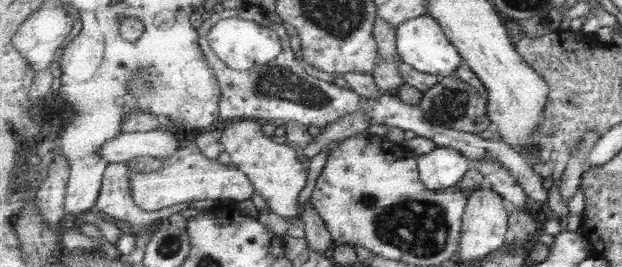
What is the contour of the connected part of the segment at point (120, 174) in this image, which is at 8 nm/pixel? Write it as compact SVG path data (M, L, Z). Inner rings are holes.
M112 163L106 168L102 191L96 209L111 218L126 221L136 231L144 232L159 226L159 221L189 207L189 203L164 207L160 213L146 211L132 196L132 169L127 163Z

